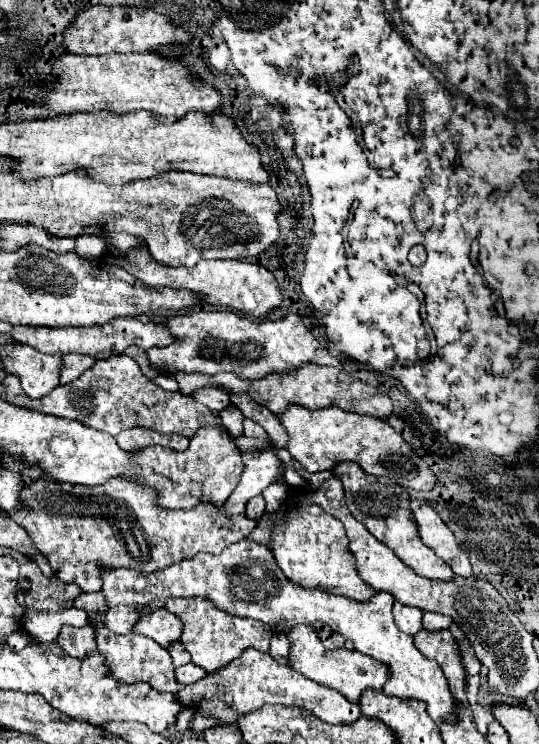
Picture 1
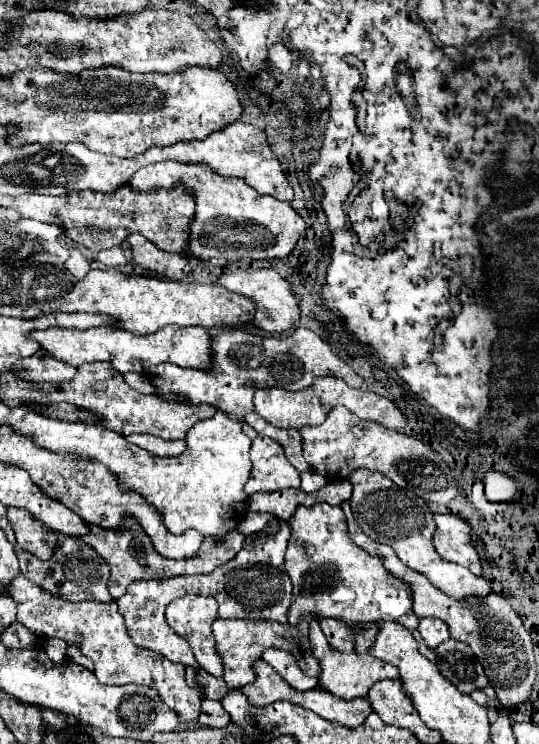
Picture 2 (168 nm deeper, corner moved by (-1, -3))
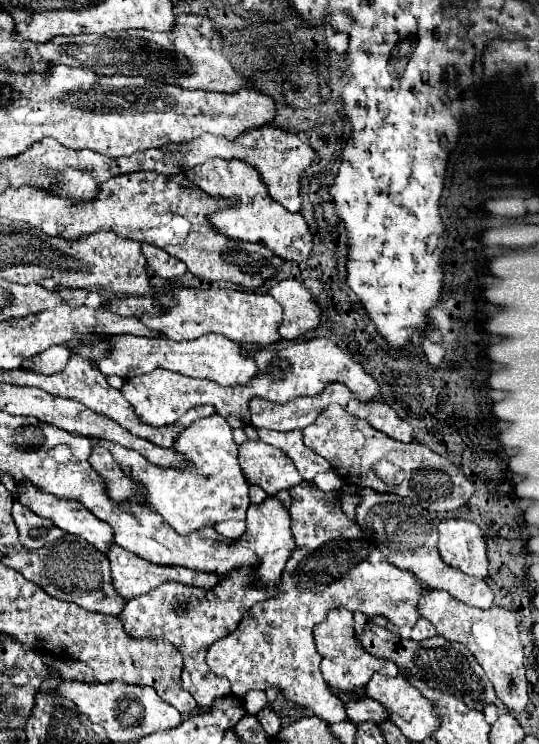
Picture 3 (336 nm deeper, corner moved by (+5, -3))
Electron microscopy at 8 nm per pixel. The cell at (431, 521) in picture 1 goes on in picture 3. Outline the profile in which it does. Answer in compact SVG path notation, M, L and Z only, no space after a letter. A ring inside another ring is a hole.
M444 519L438 523L438 533L438 549L444 563L472 577L488 575L486 537L476 523L462 519Z

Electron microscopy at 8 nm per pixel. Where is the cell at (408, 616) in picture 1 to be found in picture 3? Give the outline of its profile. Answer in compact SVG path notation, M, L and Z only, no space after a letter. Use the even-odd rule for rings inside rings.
M302 481L296 487L290 487L288 493L290 493L288 511L292 515L292 533L296 539L296 551L292 553L282 573L280 599L266 599L262 603L256 603L244 615L240 627L232 635L218 639L208 649L206 663L216 675L228 677L228 681L232 683L232 693L238 697L244 697L252 689L266 691L268 687L276 687L288 701L308 707L314 715L326 719L328 723L340 723L348 721L344 701L338 695L334 695L334 691L320 673L322 657L314 647L312 627L316 623L322 623L330 609L360 611L368 617L380 613L396 629L414 627L414 623L420 617L418 601L424 595L424 589L428 587L414 573L398 569L392 563L388 563L382 551L366 537L362 527L340 509L338 493L324 493L312 481Z

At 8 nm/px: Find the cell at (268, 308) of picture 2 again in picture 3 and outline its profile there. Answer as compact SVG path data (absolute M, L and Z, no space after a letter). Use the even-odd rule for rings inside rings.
M280 281L270 289L270 295L284 307L280 335L288 341L304 337L322 323L322 311L314 295L300 281Z

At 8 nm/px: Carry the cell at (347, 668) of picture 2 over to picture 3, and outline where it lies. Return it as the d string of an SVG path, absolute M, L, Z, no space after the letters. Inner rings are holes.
M332 609L328 613L328 619L314 627L314 641L316 641L318 653L322 655L322 665L320 665L322 675L332 689L340 689L340 691L362 689L374 673L384 673L384 675L392 675L392 677L398 675L398 667L392 661L370 655L358 643L352 611L348 611L348 609Z

